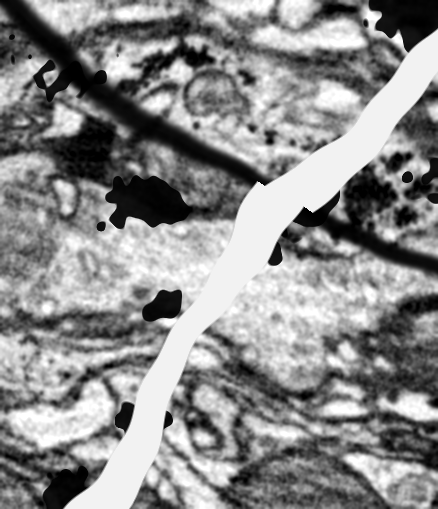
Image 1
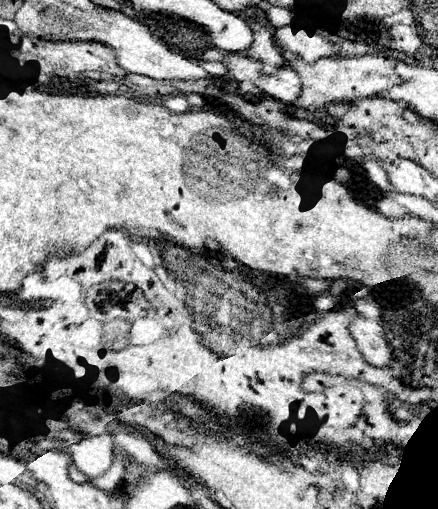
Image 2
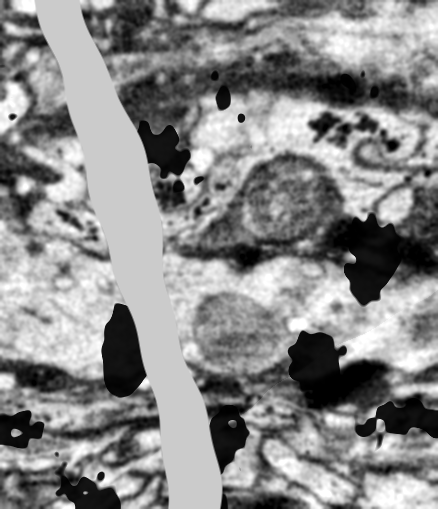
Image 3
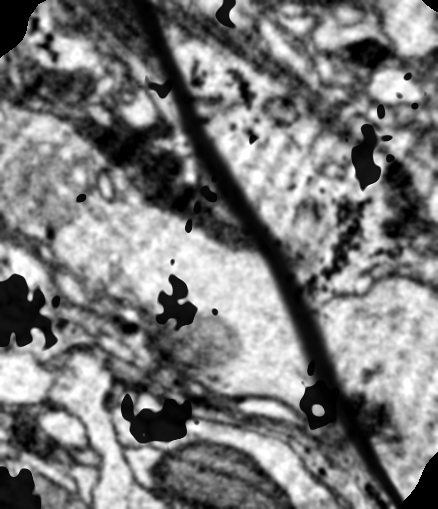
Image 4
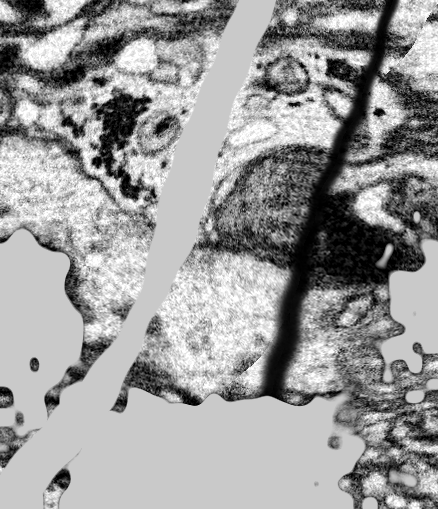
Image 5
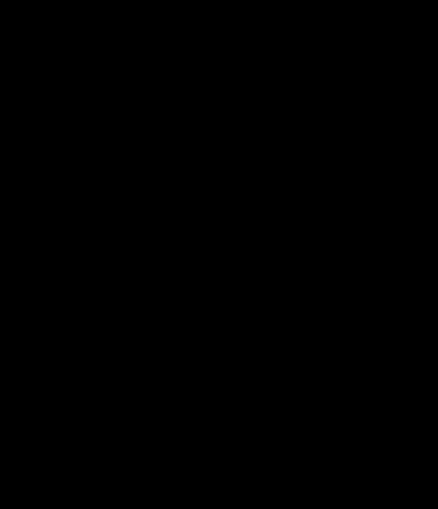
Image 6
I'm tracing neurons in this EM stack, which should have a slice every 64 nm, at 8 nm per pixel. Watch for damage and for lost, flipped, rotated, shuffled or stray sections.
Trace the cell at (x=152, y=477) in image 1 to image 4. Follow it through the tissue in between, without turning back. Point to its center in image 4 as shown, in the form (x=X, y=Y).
(x=86, y=457)

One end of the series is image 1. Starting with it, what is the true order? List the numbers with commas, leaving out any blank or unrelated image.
1, 5, 4, 2, 3

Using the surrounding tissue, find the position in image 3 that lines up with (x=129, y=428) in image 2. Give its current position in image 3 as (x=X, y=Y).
(x=212, y=22)

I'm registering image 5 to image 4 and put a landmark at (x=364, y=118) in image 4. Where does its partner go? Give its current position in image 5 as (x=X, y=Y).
(x=183, y=18)

